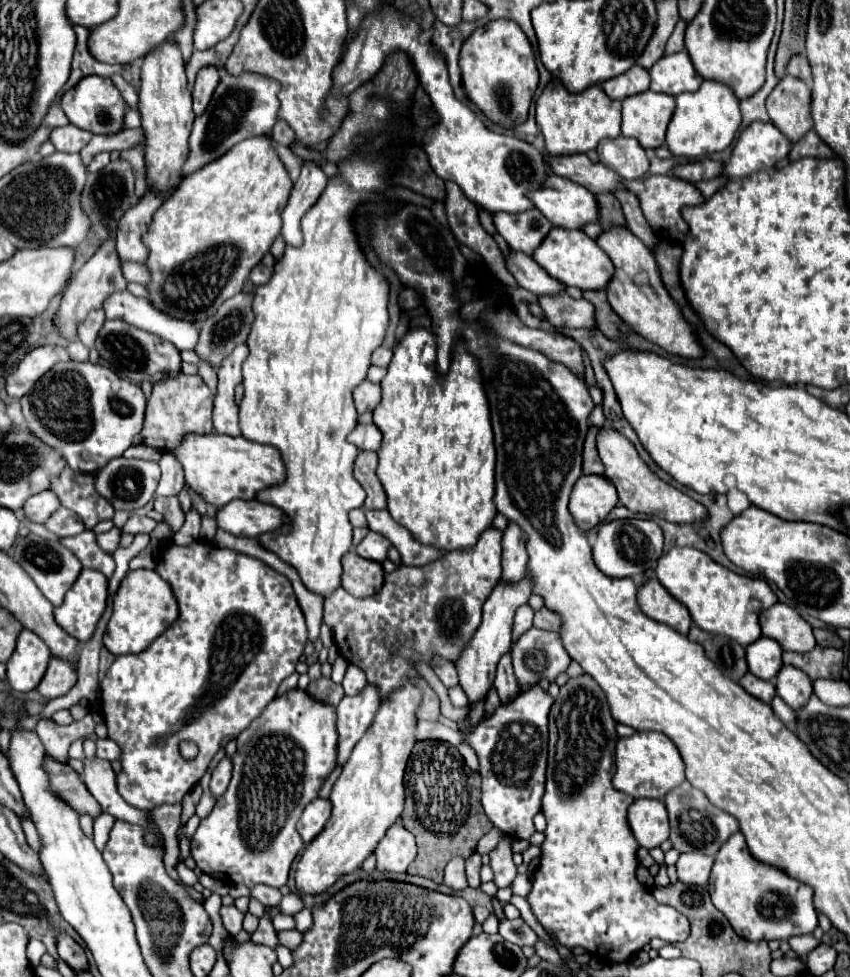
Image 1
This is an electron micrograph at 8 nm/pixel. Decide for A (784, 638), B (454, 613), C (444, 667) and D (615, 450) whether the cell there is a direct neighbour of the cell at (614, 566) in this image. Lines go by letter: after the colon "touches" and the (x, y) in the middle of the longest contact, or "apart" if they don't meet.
A: apart
B: apart
C: apart
D: touches (649, 516)

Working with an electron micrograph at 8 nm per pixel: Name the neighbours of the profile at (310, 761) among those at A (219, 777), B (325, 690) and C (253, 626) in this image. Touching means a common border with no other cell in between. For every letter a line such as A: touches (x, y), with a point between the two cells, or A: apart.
A: touches (230, 778)
B: touches (318, 700)
C: touches (255, 718)

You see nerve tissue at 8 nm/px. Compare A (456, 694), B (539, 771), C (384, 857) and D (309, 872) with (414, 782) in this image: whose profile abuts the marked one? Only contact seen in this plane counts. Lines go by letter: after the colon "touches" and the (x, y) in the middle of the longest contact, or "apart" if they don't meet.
A: apart
B: touches (481, 803)
C: touches (414, 839)
D: touches (403, 780)

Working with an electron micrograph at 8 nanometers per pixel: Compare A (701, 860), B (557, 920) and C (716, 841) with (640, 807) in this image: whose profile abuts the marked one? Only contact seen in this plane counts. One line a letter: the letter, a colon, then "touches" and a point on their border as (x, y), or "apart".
A: apart
B: touches (629, 825)
C: touches (668, 818)

